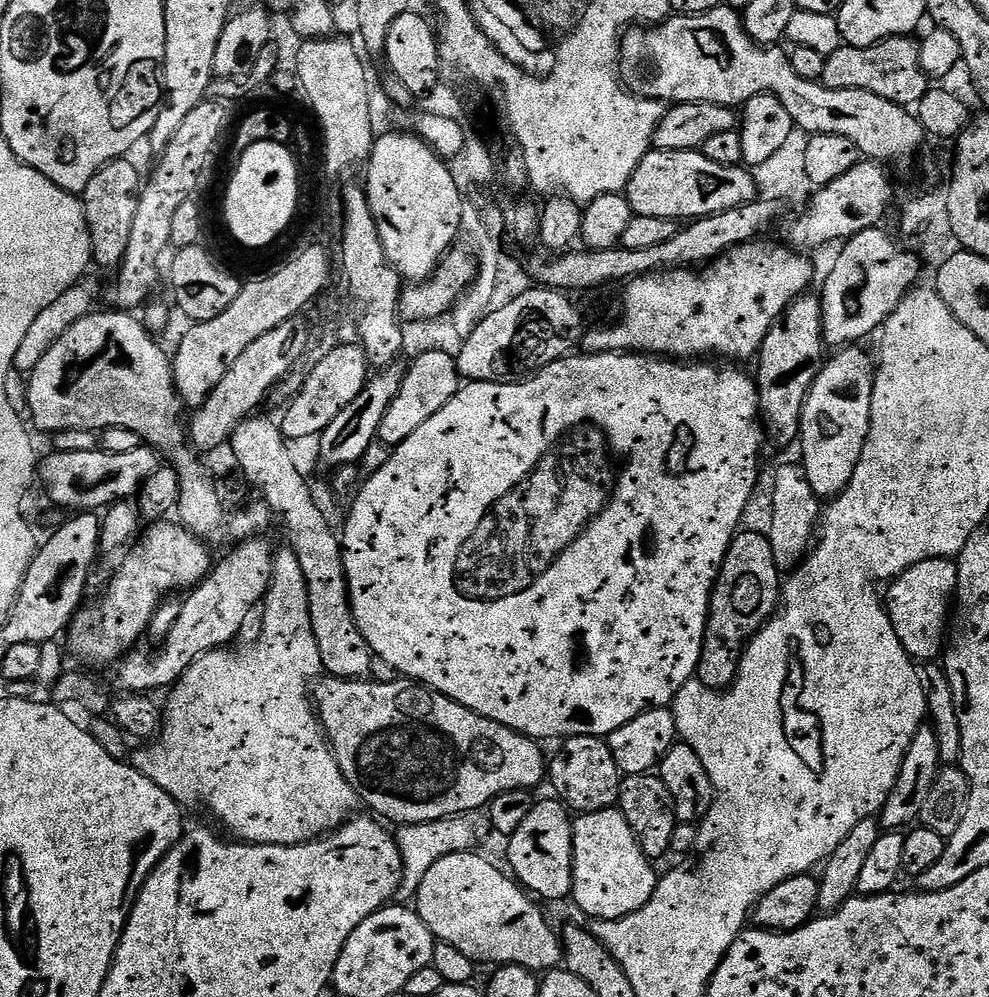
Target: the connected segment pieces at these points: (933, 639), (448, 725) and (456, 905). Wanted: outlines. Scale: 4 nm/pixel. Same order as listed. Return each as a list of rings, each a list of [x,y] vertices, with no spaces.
[[[927,560],[907,568],[887,585],[888,617],[898,634],[898,642],[917,662],[932,662],[943,653],[950,632],[950,617],[954,612],[958,570],[956,560]]]
[[[324,678],[315,685],[314,707],[320,724],[324,727],[324,734],[332,746],[332,753],[346,778],[346,782],[356,793],[359,803],[365,804],[377,817],[385,821],[393,820],[393,825],[417,824],[423,820],[446,819],[451,816],[461,816],[464,812],[478,812],[487,809],[491,800],[498,798],[498,794],[507,792],[518,792],[521,790],[536,790],[540,783],[546,780],[546,756],[539,743],[486,718],[482,714],[474,714],[474,710],[466,710],[454,698],[446,698],[446,694],[436,692],[424,684],[417,684],[414,680],[398,678],[394,682],[378,682],[371,678],[362,680],[338,680],[335,678]]]
[[[475,851],[454,853],[434,862],[434,866],[430,866],[430,871],[426,873],[426,878],[415,885],[414,911],[420,915],[422,922],[426,922],[437,941],[462,950],[462,954],[476,961],[477,965],[517,964],[537,974],[555,969],[562,960],[562,940],[557,929],[555,932],[548,925],[543,910],[539,908],[541,905],[507,871],[499,872],[490,861],[476,855]]]

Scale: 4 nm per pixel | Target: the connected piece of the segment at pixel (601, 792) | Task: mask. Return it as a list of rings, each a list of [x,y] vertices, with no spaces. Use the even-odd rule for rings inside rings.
[[[570,736],[559,745],[556,757],[550,760],[550,784],[557,797],[577,813],[601,812],[620,799],[622,773],[608,749],[607,739],[598,736]]]

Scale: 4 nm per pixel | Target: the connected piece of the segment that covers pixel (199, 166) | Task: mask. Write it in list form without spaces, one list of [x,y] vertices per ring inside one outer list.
[[[203,103],[194,106],[190,114],[186,114],[186,119],[182,121],[182,126],[178,126],[178,134],[170,138],[170,142],[159,153],[160,165],[156,168],[156,173],[152,177],[147,177],[146,183],[140,190],[140,201],[138,210],[134,218],[134,230],[130,230],[130,246],[126,250],[126,258],[121,262],[118,271],[115,273],[116,281],[108,288],[108,300],[113,309],[116,310],[136,310],[149,299],[148,292],[152,292],[162,280],[162,268],[160,272],[160,255],[170,248],[170,221],[174,218],[178,206],[182,202],[193,199],[197,195],[196,187],[200,184],[200,175],[208,168],[208,159],[212,156],[212,151],[216,148],[216,143],[220,140],[220,135],[224,132],[224,110],[223,103]]]

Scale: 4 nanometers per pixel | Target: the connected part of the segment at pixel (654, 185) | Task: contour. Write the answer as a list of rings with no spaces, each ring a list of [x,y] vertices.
[[[650,150],[638,162],[638,170],[630,178],[626,189],[626,195],[633,213],[646,218],[670,218],[677,222],[691,222],[699,220],[701,216],[718,214],[722,210],[730,210],[734,206],[742,206],[757,199],[753,173],[747,167],[718,166],[718,162],[710,162],[710,158],[704,156],[703,151],[693,150],[691,152],[662,152]]]

